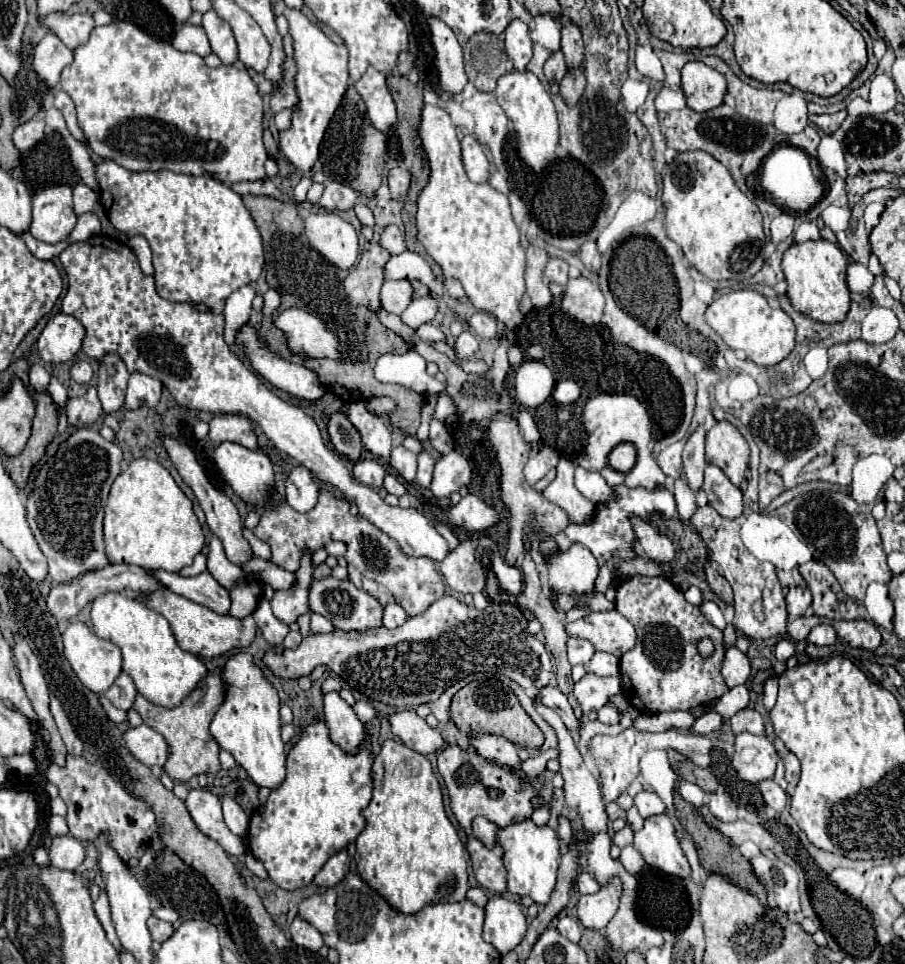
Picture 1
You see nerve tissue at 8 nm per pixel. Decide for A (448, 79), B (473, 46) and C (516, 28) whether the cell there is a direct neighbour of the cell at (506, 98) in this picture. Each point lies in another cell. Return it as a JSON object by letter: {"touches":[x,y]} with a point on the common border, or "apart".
{"A":"apart","B":{"touches":[498,78]},"C":{"touches":[518,69]}}

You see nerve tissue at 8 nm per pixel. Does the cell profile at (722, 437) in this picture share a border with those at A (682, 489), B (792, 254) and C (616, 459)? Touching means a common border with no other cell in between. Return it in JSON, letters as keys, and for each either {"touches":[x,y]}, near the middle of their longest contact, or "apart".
{"A":"apart","B":"apart","C":"apart"}

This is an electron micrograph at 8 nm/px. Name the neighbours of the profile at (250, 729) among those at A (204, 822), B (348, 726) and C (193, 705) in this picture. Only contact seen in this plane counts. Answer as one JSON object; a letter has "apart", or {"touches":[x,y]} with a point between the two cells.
{"A":"apart","B":"apart","C":{"touches":[217,711]}}

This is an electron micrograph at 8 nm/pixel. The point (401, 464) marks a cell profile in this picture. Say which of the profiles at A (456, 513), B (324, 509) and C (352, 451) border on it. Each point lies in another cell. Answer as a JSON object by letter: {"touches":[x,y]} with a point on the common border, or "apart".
{"A":"apart","B":"apart","C":"apart"}

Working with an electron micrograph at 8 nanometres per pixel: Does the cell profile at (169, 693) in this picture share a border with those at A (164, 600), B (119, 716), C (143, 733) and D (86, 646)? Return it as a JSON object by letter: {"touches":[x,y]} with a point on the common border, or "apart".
{"A":{"touches":[172,632]},"B":"apart","C":"apart","D":{"touches":[112,643]}}

